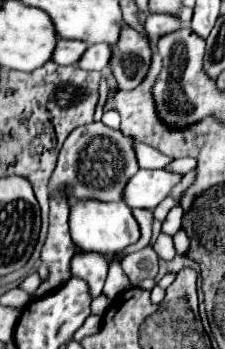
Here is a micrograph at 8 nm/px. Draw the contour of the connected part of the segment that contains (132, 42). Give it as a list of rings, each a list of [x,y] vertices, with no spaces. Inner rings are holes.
[[[121,25],[119,41],[111,47],[109,67],[119,89],[137,87],[151,63],[149,43],[129,25]]]

